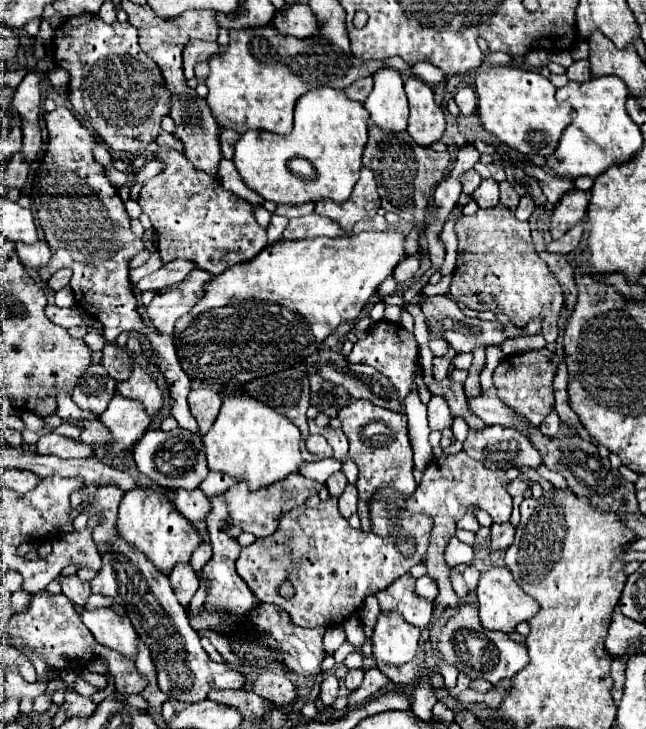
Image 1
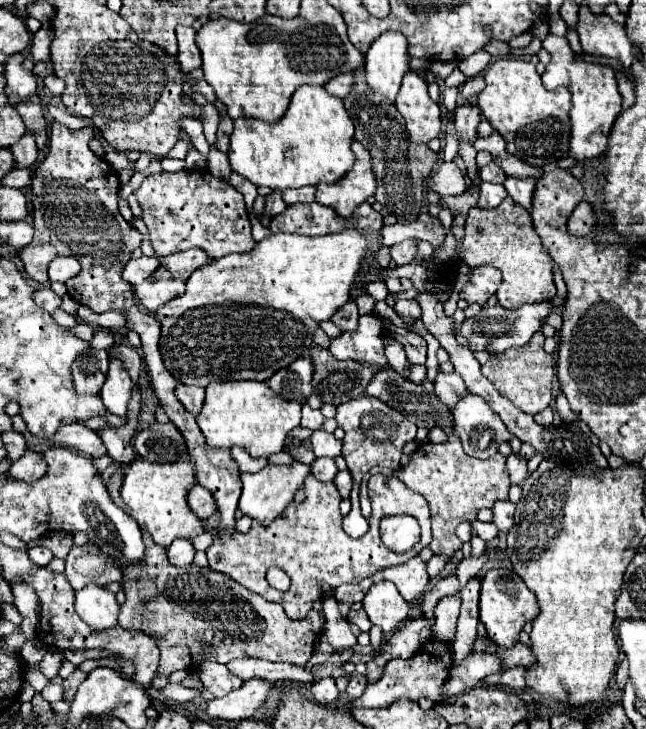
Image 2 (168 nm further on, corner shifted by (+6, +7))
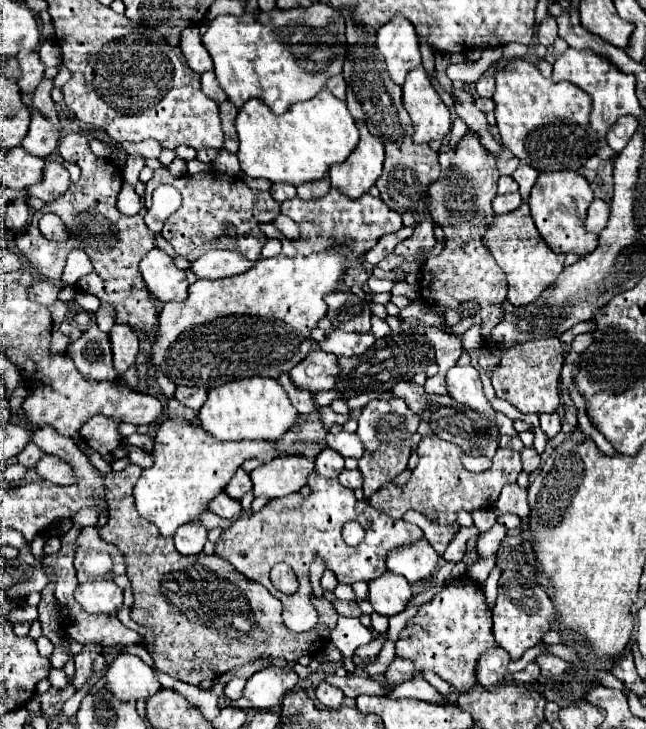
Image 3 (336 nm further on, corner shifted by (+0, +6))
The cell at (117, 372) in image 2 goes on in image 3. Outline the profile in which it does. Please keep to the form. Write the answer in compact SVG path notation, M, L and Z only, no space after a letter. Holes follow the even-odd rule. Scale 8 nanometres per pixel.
M114 326L110 332L112 352L114 352L114 368L118 372L118 378L124 376L124 372L132 366L136 366L136 354L138 354L138 338L130 326Z

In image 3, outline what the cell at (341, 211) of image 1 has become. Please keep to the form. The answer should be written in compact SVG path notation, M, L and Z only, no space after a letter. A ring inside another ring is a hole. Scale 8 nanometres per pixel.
M358 124L358 130L358 150L354 150L354 154L350 154L342 166L330 168L330 186L342 190L342 194L354 200L376 184L384 162L384 146L378 142L378 138L374 138L364 124Z

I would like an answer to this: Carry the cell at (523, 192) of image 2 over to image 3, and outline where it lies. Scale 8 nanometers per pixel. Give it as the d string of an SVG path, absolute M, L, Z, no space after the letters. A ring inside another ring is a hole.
M518 166L518 170L512 174L512 178L520 186L518 192L520 192L522 200L528 200L528 194L530 194L530 190L532 190L536 178L538 178L538 172L534 168L530 168L530 166Z

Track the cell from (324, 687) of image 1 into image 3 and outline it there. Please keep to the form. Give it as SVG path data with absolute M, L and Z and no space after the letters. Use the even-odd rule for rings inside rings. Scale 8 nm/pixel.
M322 682L318 688L316 688L316 698L326 706L326 708L340 708L344 704L344 694L342 690Z

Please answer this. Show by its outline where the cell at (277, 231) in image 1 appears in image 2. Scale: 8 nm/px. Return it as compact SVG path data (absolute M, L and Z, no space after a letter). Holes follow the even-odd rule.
M280 189L278 191L272 191L266 197L266 211L268 211L268 215L274 217L274 215L282 213L284 209L286 209L286 205L284 205L284 199L282 199L282 191Z

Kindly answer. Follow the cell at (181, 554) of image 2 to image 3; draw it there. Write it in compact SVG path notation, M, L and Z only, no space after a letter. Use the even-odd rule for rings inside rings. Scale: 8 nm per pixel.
M194 522L194 526L182 526L174 534L176 550L184 556L196 556L202 552L204 544L208 540L208 532L200 522Z

